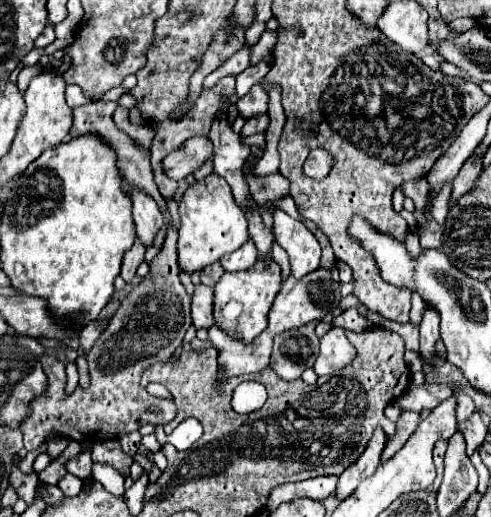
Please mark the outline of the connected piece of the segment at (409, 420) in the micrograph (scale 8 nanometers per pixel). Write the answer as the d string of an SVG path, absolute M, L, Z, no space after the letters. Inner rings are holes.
M403 409L401 411L401 415L399 415L399 419L397 419L397 431L395 431L395 435L387 441L387 445L385 445L385 449L383 449L383 461L387 461L389 457L393 457L405 443L407 443L407 439L411 437L411 433L417 429L417 425L419 425L419 413L417 411L407 411L407 409Z

